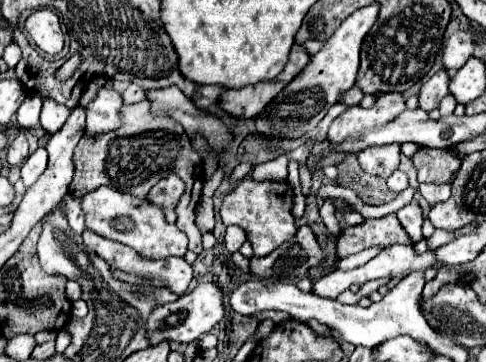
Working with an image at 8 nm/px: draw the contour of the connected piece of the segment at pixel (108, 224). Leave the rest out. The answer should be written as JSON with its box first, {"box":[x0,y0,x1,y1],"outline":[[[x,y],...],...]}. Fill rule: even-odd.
{"box":[81,188,187,260],"outline":[[[97,188],[81,198],[81,210],[85,214],[85,226],[91,232],[97,232],[99,236],[115,242],[123,242],[145,258],[163,260],[169,256],[185,256],[187,252],[187,236],[183,236],[183,232],[175,224],[169,224],[165,220],[161,208],[127,192]]]}

